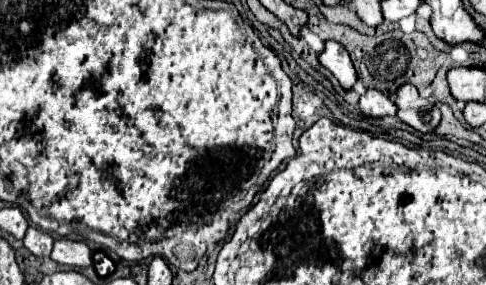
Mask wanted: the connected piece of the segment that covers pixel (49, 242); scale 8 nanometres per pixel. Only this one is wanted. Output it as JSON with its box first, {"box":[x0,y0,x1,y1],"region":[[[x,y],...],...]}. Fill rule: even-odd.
{"box":[23,226,53,256],"region":[[[29,226],[27,234],[23,238],[23,244],[33,256],[49,256],[51,248],[53,248],[53,238],[47,232],[43,232],[35,226]]]}

